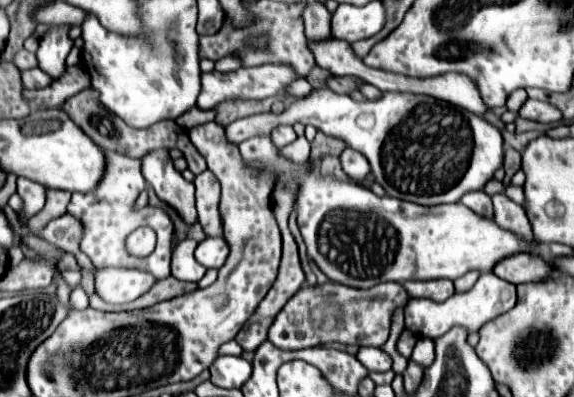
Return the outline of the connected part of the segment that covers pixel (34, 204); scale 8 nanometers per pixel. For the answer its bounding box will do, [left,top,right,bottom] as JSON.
[17,177,45,223]

